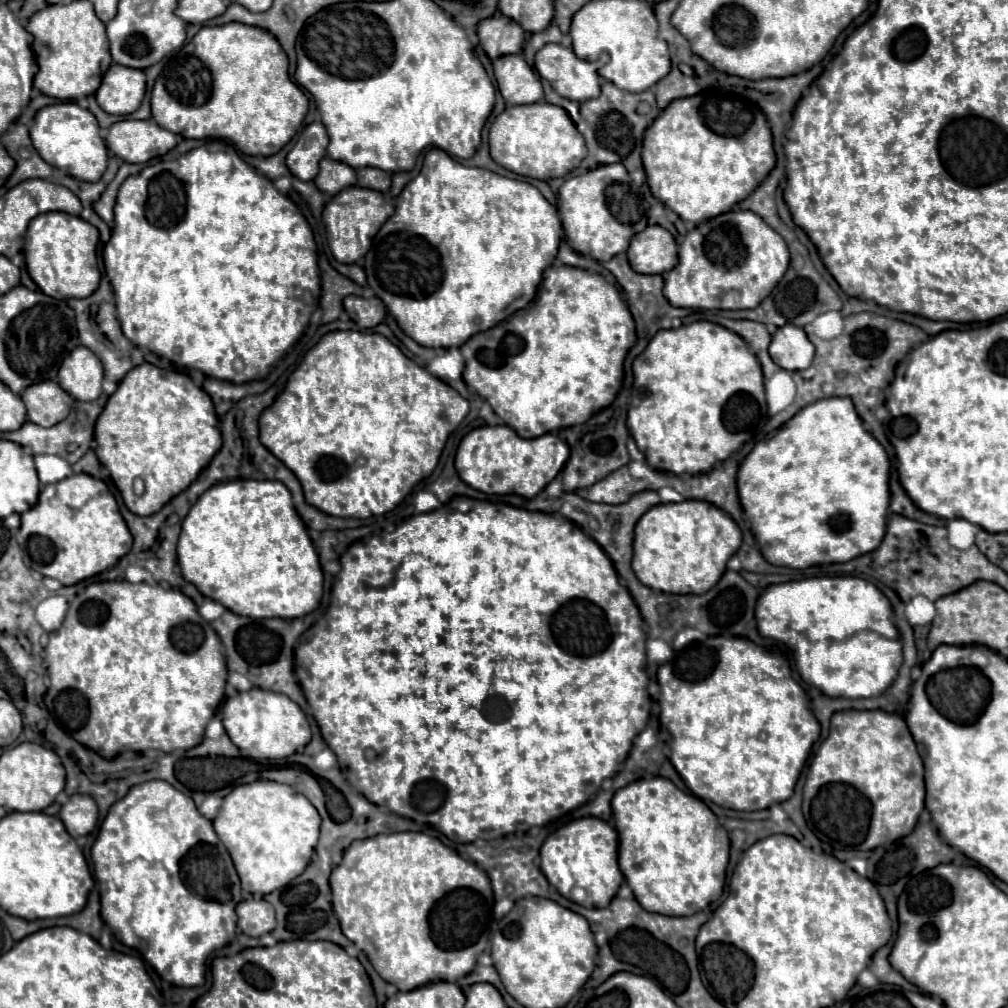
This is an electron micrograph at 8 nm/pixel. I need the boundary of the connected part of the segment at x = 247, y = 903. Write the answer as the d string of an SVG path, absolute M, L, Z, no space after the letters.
M244 900L236 906L238 912L238 926L248 936L262 936L272 932L276 926L274 908L266 900Z

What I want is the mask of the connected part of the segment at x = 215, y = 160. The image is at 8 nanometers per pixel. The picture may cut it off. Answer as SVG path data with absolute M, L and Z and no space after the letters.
M212 140L200 148L194 148L182 154L178 160L172 162L154 162L146 166L140 174L126 178L120 186L116 208L114 208L114 230L110 242L104 246L102 260L106 268L106 276L114 288L116 296L116 312L122 332L128 340L132 340L138 348L150 350L162 358L168 358L176 366L182 368L196 368L206 376L244 384L250 380L260 380L270 374L270 368L284 356L284 352L300 338L304 328L310 322L312 312L320 304L320 270L316 260L316 242L310 224L300 214L298 206L280 194L272 180L256 172L250 164L246 164L238 152L224 140Z

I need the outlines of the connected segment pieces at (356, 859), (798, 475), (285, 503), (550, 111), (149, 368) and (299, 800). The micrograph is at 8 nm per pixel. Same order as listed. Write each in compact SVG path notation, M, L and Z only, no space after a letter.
M392 832L352 842L342 864L334 868L330 886L344 936L362 948L376 972L398 990L406 992L440 980L456 982L472 972L476 958L488 946L486 930L494 906L488 874L424 832Z
M822 398L818 402L808 404L806 408L802 408L794 418L790 418L784 426L778 428L778 432L772 438L766 438L762 442L758 442L754 446L754 450L746 456L746 460L740 466L738 472L738 494L740 494L740 502L744 508L746 518L750 520L754 538L758 542L760 552L764 554L764 558L774 564L774 566L788 566L788 568L810 568L816 564L834 564L834 562L848 562L856 556L874 552L884 534L886 534L886 514L888 514L888 504L890 504L890 490L888 490L888 472L890 472L890 462L888 456L884 452L884 448L880 446L880 442L864 430L864 424L860 420L860 416L854 410L854 404L850 398Z
M230 480L208 488L182 522L178 564L182 576L204 596L248 618L306 616L318 608L324 590L324 574L306 524L294 510L290 490L278 480Z
M548 102L506 106L506 110L490 126L488 140L490 156L496 164L514 174L538 180L562 178L570 170L574 170L586 156L586 142L582 134L578 134L568 112Z
M152 364L136 366L124 376L118 390L108 398L102 414L96 420L94 438L98 442L98 460L108 468L128 510L138 516L156 514L166 502L186 490L222 446L222 434L212 398L198 388L190 376L160 370Z
M256 780L236 786L214 818L214 830L230 850L238 870L242 890L250 894L270 894L290 884L308 866L320 836L320 814L312 802L292 786Z

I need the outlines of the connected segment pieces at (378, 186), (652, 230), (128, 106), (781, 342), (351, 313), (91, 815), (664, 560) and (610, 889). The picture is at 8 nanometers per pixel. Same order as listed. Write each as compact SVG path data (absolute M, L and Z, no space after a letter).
M362 168L356 170L358 174L358 186L362 188L372 188L378 192L388 192L390 188L390 174L378 168Z
M648 226L636 234L628 248L628 262L640 274L662 274L678 264L674 236L662 226Z
M112 64L104 74L96 100L108 114L132 114L146 94L146 76L142 70Z
M782 326L772 336L770 356L784 370L790 370L790 372L804 370L812 364L814 344L808 340L808 336L802 328Z
M349 295L343 300L343 305L348 316L360 328L374 328L386 316L386 308L380 298L360 298L360 296Z
M74 794L60 810L60 818L70 836L86 836L96 828L98 808L96 802L86 794Z
M702 500L652 506L634 530L632 570L652 590L670 594L704 594L726 570L726 562L740 548L742 534L736 522L718 506Z
M600 818L574 820L546 838L540 848L540 870L568 900L584 908L606 908L616 896L624 874L618 866L618 832Z

